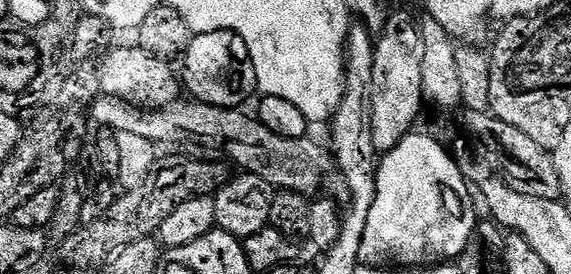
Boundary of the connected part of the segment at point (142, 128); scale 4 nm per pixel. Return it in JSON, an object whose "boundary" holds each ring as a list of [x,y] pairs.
{"boundary":[[[101,96],[98,99],[91,106],[94,123],[97,121],[99,125],[106,126],[117,134],[131,132],[134,136],[143,136],[154,144],[161,144],[161,141],[181,142],[184,138],[190,138],[193,142],[202,142],[205,146],[225,150],[224,157],[234,167],[242,166],[242,171],[267,180],[267,184],[277,190],[294,190],[306,196],[317,196],[332,180],[333,172],[335,176],[334,155],[326,147],[325,151],[319,143],[312,142],[312,137],[275,136],[271,128],[258,122],[256,117],[249,115],[248,118],[241,114],[245,112],[237,108],[207,106],[196,100],[188,100],[189,102],[174,104],[168,110],[138,110],[136,106],[129,106],[118,98]]]}

